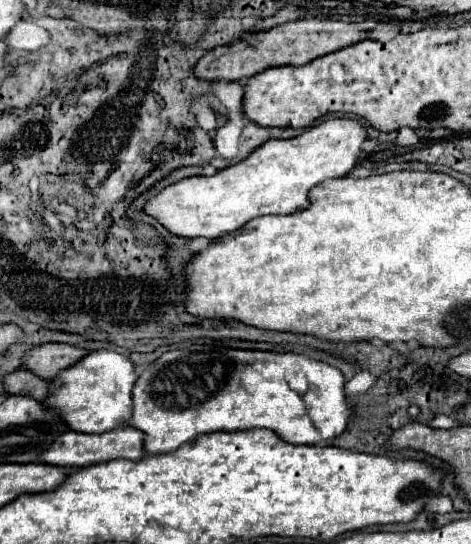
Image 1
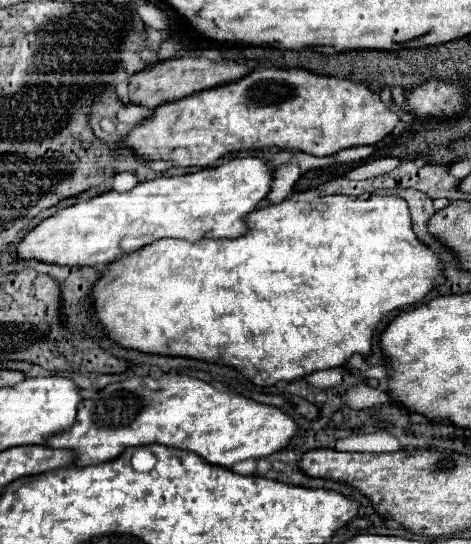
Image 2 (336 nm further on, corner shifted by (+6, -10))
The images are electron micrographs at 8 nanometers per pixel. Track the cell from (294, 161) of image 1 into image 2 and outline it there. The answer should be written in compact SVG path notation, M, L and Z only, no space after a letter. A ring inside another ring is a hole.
M231 158L219 166L203 168L183 176L163 176L147 182L139 182L127 192L103 192L91 200L81 200L67 206L53 216L41 220L33 230L29 230L17 244L19 260L39 260L57 266L105 266L117 256L135 252L161 238L179 238L187 242L197 242L201 238L237 238L247 232L243 218L265 200L271 190L273 170L259 158Z

